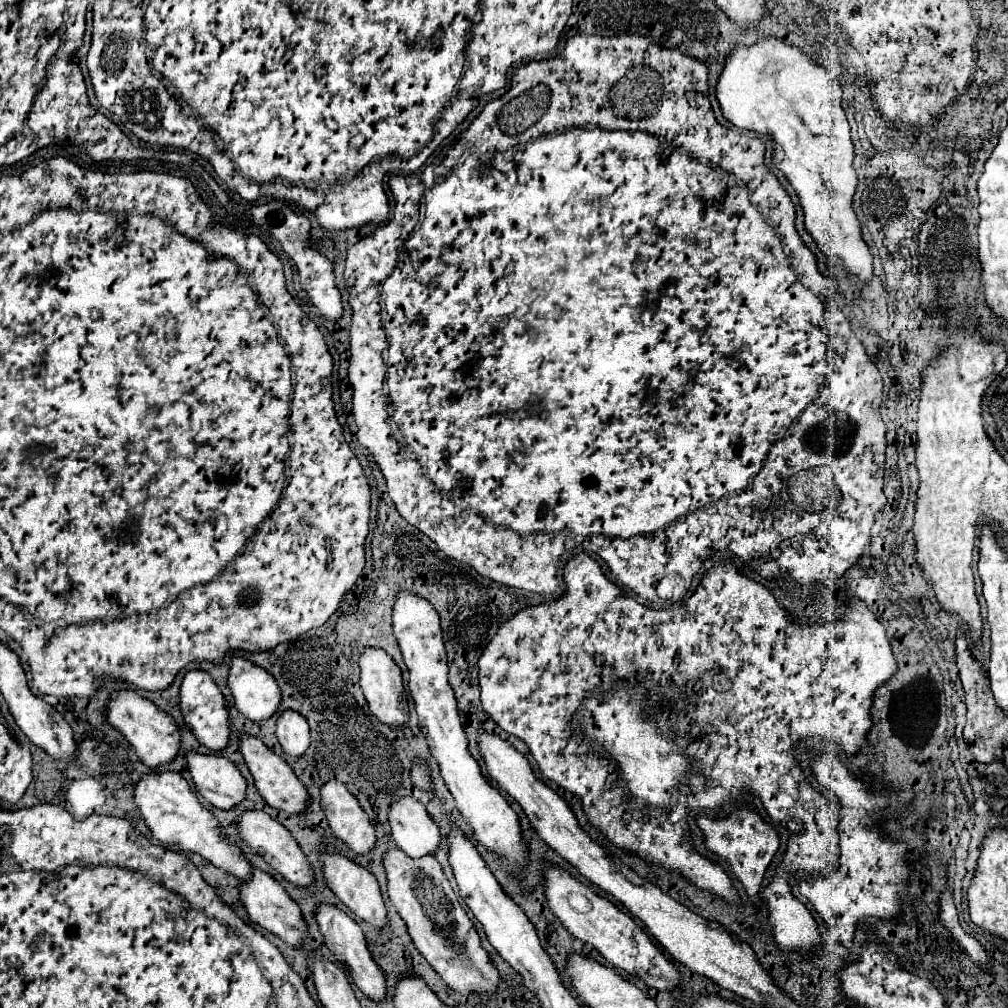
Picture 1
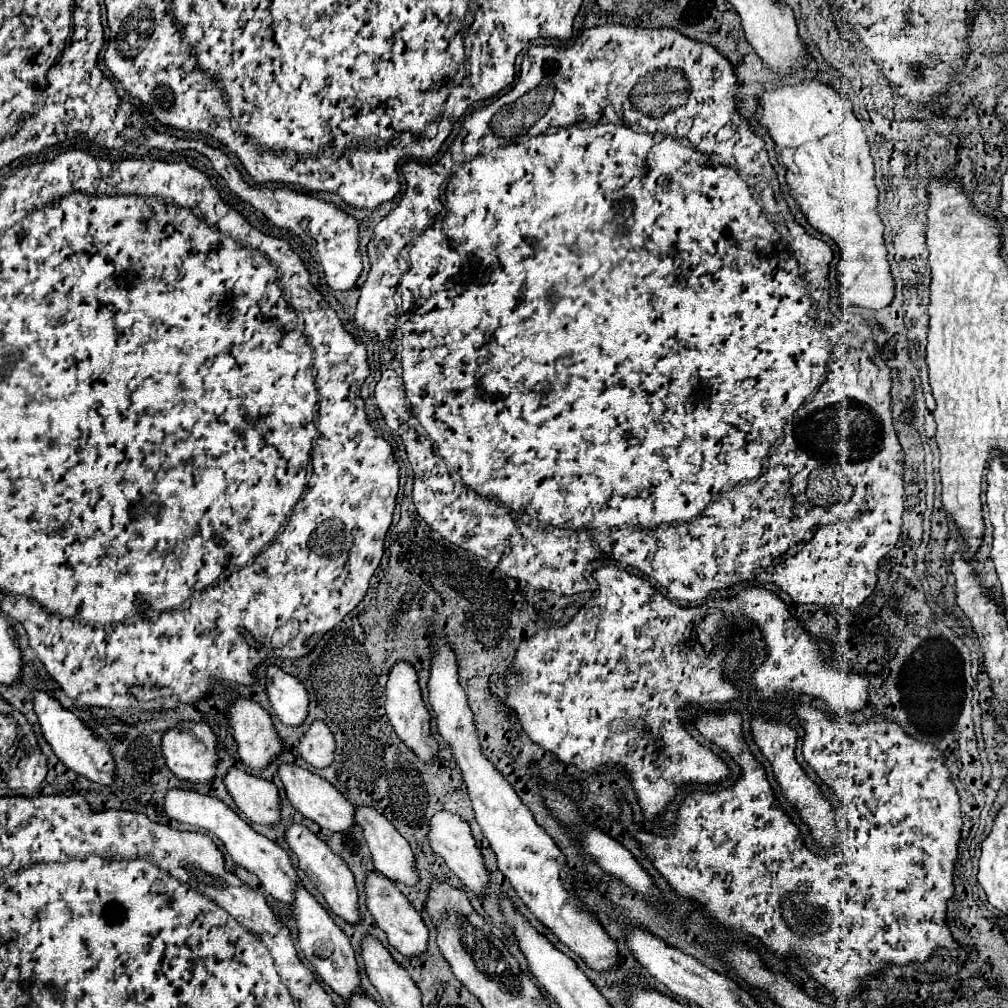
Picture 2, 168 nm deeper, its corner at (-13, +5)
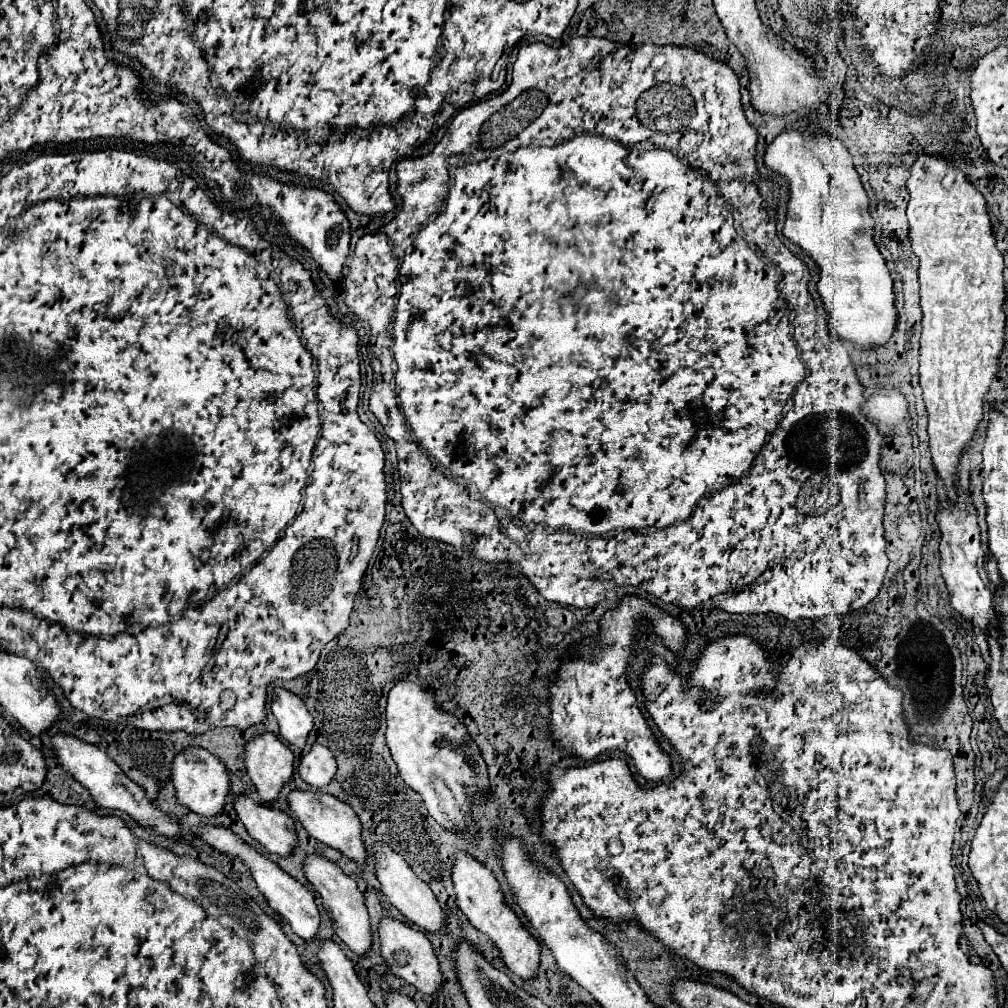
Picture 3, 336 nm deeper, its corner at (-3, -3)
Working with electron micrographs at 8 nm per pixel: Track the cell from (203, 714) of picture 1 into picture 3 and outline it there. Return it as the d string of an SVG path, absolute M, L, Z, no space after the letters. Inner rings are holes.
M273 732L253 736L243 746L245 768L263 802L277 800L285 782L293 776L293 752Z

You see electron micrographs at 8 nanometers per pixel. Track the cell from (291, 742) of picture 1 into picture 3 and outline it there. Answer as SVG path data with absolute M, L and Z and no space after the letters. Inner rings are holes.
M317 742L311 744L311 750L305 752L299 762L299 776L315 788L329 784L331 778L335 776L335 770L337 770L337 764L331 750Z

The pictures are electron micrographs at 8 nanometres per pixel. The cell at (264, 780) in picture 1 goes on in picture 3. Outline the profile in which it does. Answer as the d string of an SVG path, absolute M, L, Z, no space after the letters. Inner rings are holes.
M291 790L287 796L287 804L293 812L293 816L301 822L301 826L307 830L309 836L313 836L315 840L323 842L325 846L337 848L339 852L343 852L345 856L353 858L355 862L363 862L365 860L365 846L361 844L361 824L359 818L355 816L353 808L349 808L345 802L337 800L331 794L323 794L323 792L305 792L305 790Z

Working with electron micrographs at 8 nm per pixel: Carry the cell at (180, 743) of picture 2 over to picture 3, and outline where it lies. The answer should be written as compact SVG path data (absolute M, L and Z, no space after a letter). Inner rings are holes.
M185 748L185 752L177 754L171 762L171 784L177 790L177 800L189 810L201 816L215 816L223 810L225 796L229 792L229 776L227 768L205 748Z

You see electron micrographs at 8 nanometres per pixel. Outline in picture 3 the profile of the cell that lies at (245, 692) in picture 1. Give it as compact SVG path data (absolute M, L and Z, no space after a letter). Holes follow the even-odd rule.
M281 688L281 696L273 698L271 710L277 718L281 738L297 748L303 748L307 734L313 728L313 716L307 712L303 700L297 694Z

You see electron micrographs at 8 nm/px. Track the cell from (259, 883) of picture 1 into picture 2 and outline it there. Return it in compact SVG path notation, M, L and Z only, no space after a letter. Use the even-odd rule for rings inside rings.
M299 886L295 890L295 902L291 904L291 912L293 912L293 918L299 926L301 950L305 954L307 962L323 978L323 982L329 984L333 988L333 992L339 994L345 1002L349 1002L349 998L353 994L363 992L361 974L359 974L359 966L357 966L357 960L355 960L355 950L349 942L347 934L341 932L341 928L331 920L327 910L303 886Z

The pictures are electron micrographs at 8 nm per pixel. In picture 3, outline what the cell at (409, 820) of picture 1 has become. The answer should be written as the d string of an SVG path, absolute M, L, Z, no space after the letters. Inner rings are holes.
M453 850L451 880L457 896L457 906L477 930L487 934L497 944L507 968L515 972L519 978L533 978L537 974L537 964L539 964L539 950L541 950L539 942L523 928L515 912L505 906L501 886L495 880L493 872L485 868L481 862L477 862L475 858L471 858L467 852Z

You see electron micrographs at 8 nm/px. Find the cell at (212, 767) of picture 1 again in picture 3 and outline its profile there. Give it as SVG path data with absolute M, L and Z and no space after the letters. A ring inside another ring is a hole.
M247 794L235 796L237 818L245 824L251 838L255 838L267 852L289 856L297 844L293 820L283 812L267 804L257 804Z

